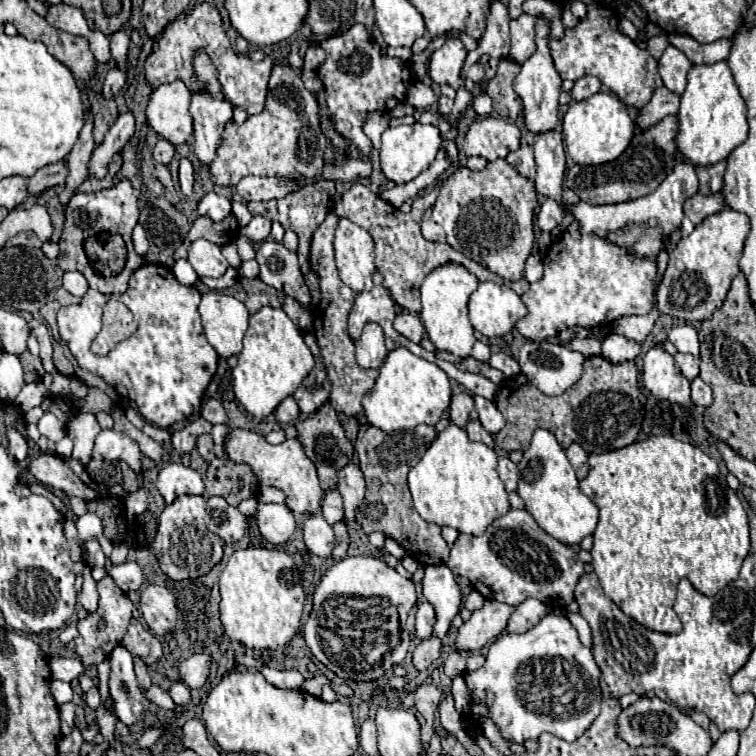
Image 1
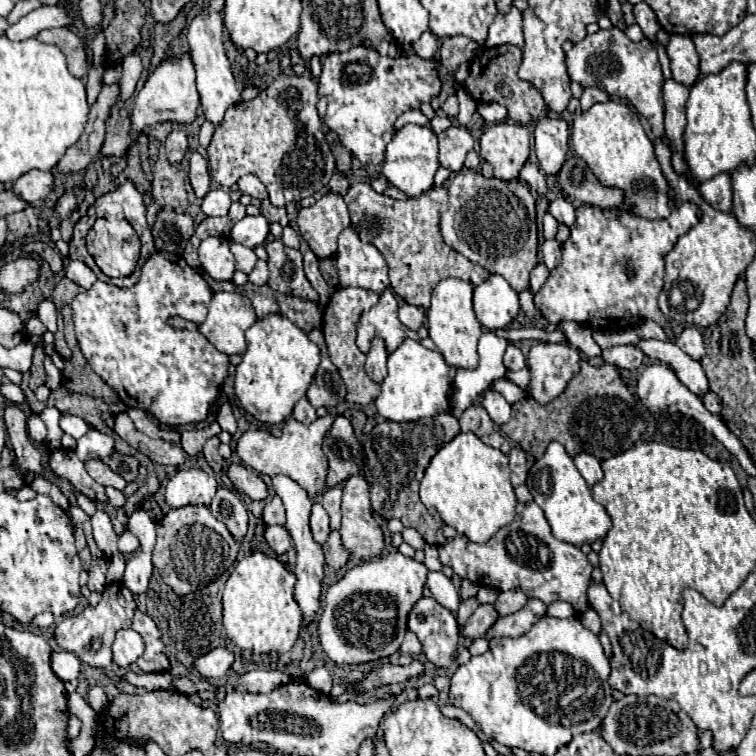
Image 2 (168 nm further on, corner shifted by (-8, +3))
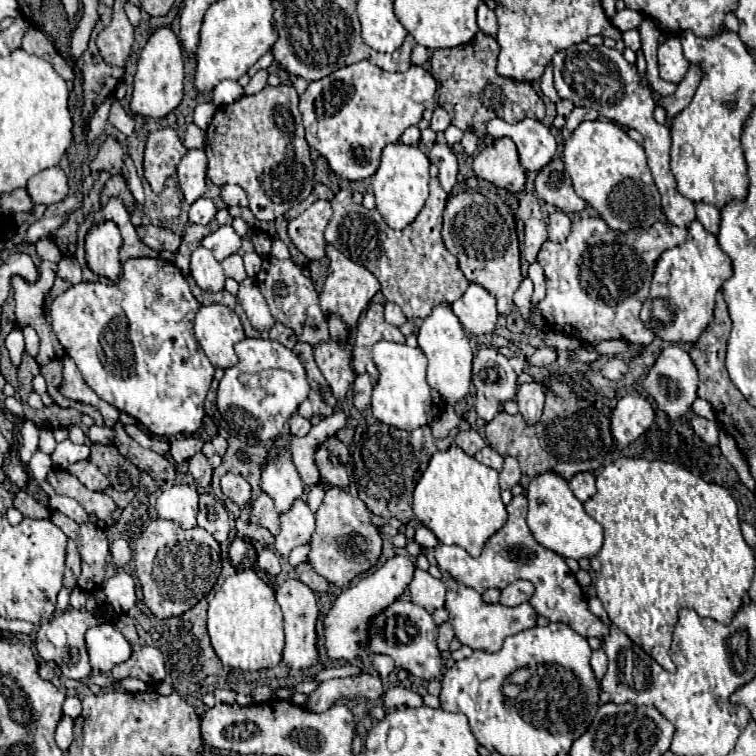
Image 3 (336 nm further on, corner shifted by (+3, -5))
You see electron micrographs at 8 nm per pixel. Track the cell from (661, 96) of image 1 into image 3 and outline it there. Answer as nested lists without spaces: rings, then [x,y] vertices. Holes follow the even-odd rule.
[[[699,221],[689,225],[689,235],[683,245],[677,245],[671,251],[661,253],[653,271],[653,283],[649,299],[643,303],[641,321],[655,331],[657,337],[671,341],[671,343],[695,343],[701,331],[713,321],[713,307],[715,295],[721,285],[733,275],[733,261],[723,249],[713,233],[707,233]],[[655,297],[663,297],[673,307],[673,323],[653,323],[651,319],[651,301]]]

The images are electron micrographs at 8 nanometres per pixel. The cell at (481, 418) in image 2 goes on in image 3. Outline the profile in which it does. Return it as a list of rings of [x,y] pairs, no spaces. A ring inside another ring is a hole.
[[[467,429],[467,431],[459,431],[455,437],[455,443],[467,453],[467,455],[475,455],[481,447],[485,447],[485,439],[475,431],[475,429]]]

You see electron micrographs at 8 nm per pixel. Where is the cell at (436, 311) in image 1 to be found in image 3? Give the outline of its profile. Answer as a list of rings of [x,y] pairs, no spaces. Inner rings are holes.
[[[439,303],[433,307],[431,315],[423,319],[423,325],[419,327],[417,341],[425,357],[429,359],[427,367],[427,383],[441,393],[441,397],[447,403],[457,403],[461,401],[471,387],[471,361],[473,361],[473,349],[469,345],[467,333],[463,331],[461,321],[457,315],[451,311],[449,303]]]

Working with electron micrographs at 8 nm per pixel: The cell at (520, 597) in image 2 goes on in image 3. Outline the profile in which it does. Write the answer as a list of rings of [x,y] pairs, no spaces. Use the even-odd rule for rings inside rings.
[[[515,581],[511,585],[507,585],[503,591],[501,591],[501,597],[499,597],[499,603],[505,605],[505,607],[517,607],[521,603],[527,603],[533,595],[533,585],[529,581]]]

